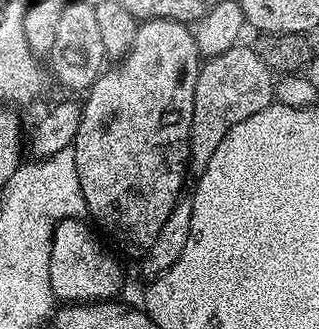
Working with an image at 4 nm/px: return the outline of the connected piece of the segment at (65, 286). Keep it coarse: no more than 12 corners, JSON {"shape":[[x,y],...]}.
{"shape":[[83,219],[56,223],[52,294],[109,301],[122,268]]}

